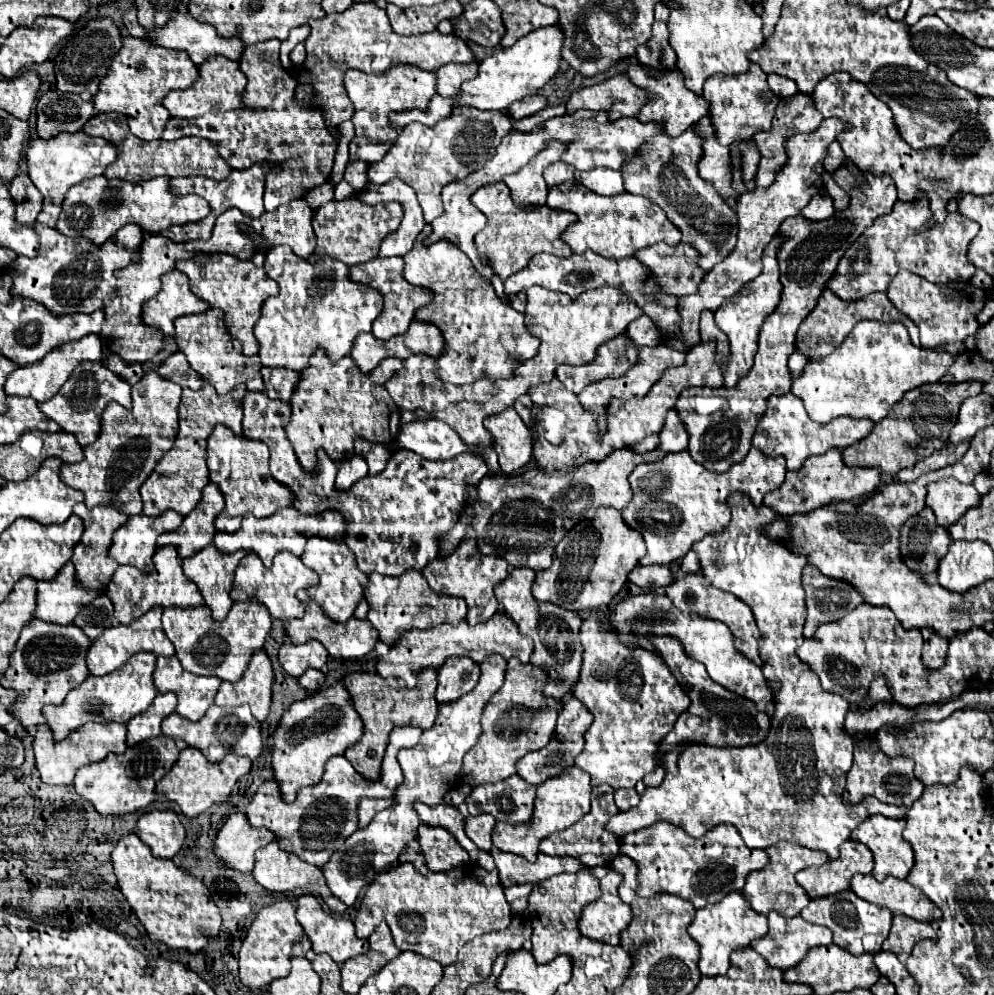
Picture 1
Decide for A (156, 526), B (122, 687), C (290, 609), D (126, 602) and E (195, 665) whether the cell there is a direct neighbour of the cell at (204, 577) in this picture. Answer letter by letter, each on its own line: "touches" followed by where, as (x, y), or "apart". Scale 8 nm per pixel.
A: apart
B: apart
C: touches (234, 577)
D: touches (192, 581)
E: touches (226, 614)

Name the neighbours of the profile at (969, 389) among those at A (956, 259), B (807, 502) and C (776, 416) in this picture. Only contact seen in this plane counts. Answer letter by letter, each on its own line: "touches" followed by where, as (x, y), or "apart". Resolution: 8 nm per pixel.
A: apart
B: touches (857, 466)
C: touches (859, 440)

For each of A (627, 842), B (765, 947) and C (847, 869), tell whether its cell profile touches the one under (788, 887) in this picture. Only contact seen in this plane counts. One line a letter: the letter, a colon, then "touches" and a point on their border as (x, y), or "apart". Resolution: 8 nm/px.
A: touches (756, 870)
B: touches (782, 914)
C: touches (800, 884)

